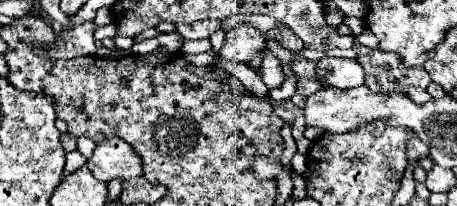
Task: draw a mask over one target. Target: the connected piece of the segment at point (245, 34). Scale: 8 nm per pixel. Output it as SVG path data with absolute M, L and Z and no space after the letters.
M236 25L232 27L228 33L226 33L226 39L224 39L224 47L218 51L218 55L226 61L244 61L246 65L266 47L266 41L262 37L262 33L252 27L252 25Z

